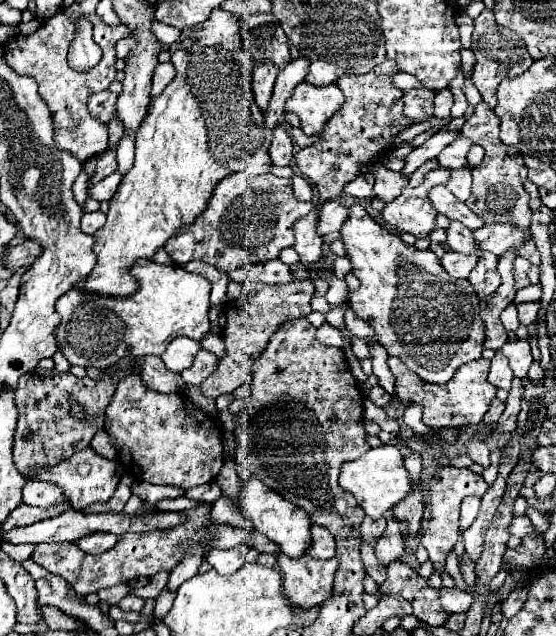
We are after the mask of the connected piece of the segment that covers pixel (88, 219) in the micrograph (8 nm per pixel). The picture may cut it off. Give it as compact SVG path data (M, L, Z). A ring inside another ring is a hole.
M85 212L81 218L81 230L85 234L93 234L105 224L105 214L103 212Z

